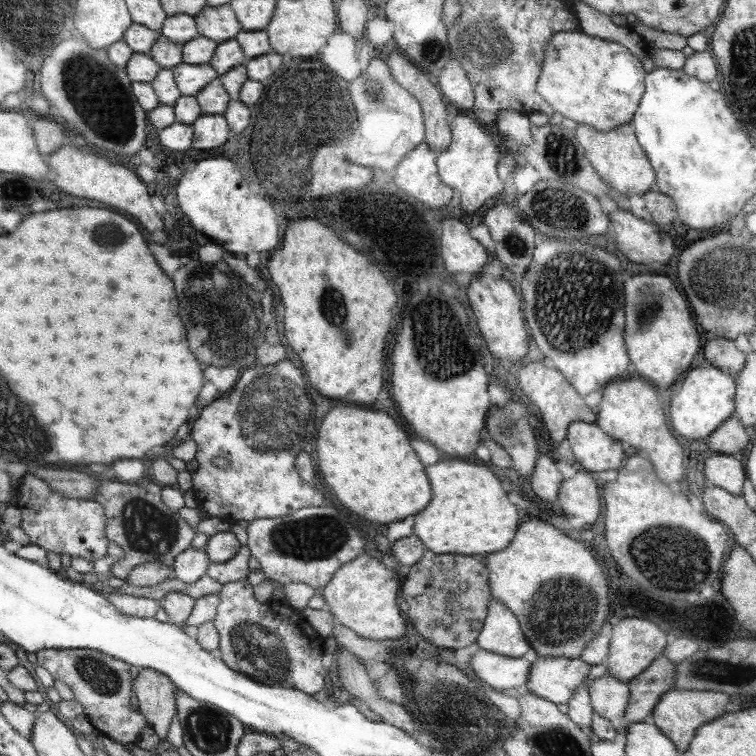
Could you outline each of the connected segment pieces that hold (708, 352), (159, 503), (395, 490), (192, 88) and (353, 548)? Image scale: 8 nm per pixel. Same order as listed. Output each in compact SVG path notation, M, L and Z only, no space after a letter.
M719 337L706 342L702 360L714 368L722 368L723 371L737 374L744 368L746 357L744 351L738 349L733 340Z
M110 480L108 484L99 483L96 486L96 494L90 500L98 501L105 508L108 517L105 533L109 543L124 550L124 558L112 564L111 576L126 580L134 568L144 563L158 562L173 568L177 556L189 550L196 532L177 509L165 504L161 498L161 487L150 480L139 484Z
M348 406L334 408L326 414L316 444L322 478L344 506L366 520L388 525L428 506L432 488L426 470L404 430L388 414Z
M178 64L172 69L177 87L184 96L195 97L219 74L212 65Z
M304 507L292 514L273 518L256 519L248 523L248 548L253 557L260 563L261 571L267 579L272 579L282 585L294 582L304 582L317 591L321 590L334 578L338 570L346 563L358 558L364 550L362 536L350 526L350 522L336 508Z

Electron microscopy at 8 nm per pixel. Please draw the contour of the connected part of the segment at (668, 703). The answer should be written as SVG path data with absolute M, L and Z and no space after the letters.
M670 689L661 696L650 720L673 741L678 747L678 752L685 753L689 750L694 735L697 734L697 728L724 716L727 713L728 702L730 702L730 695L723 692Z

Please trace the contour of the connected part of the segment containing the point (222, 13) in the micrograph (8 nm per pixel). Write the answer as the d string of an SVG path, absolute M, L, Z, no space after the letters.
M229 4L206 6L195 18L199 34L217 43L235 39L244 30Z

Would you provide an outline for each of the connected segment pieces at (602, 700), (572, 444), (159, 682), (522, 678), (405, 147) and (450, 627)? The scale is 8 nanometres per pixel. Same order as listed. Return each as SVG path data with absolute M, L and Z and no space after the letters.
M608 674L590 682L589 694L593 711L614 723L625 715L631 698L628 684L619 682Z
M575 421L568 431L567 439L571 454L576 459L576 463L584 466L585 472L604 472L608 470L619 470L624 460L624 448L617 439L609 436L600 426L588 421Z
M152 668L141 669L134 682L139 711L144 713L150 727L163 741L176 716L174 690L176 686L168 676Z
M479 649L472 655L470 664L478 680L503 691L525 686L530 676L530 667L536 659L536 651L529 651L521 657L508 657Z
M375 56L368 68L361 71L360 78L352 86L352 102L358 118L354 128L358 130L354 130L354 138L340 140L346 146L346 158L354 164L360 164L360 168L374 166L382 170L394 170L410 150L424 143L426 132L420 102L394 80L384 60Z
M427 554L410 567L405 579L402 598L407 619L418 634L444 649L466 648L477 642L493 598L490 596L488 570L484 564L462 554Z

